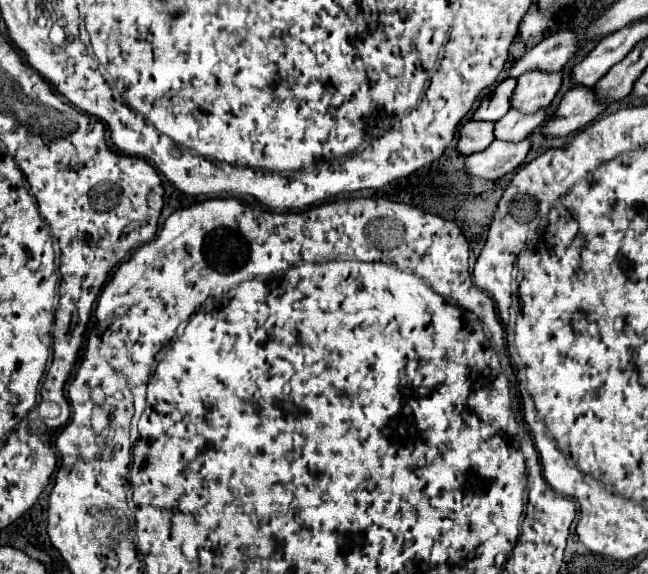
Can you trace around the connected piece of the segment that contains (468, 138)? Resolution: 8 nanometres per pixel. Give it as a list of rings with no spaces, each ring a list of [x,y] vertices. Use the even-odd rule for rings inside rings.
[[[468,121],[460,129],[460,139],[456,145],[456,151],[460,155],[470,155],[484,151],[490,143],[494,141],[494,127],[492,123],[482,123],[482,121]]]

